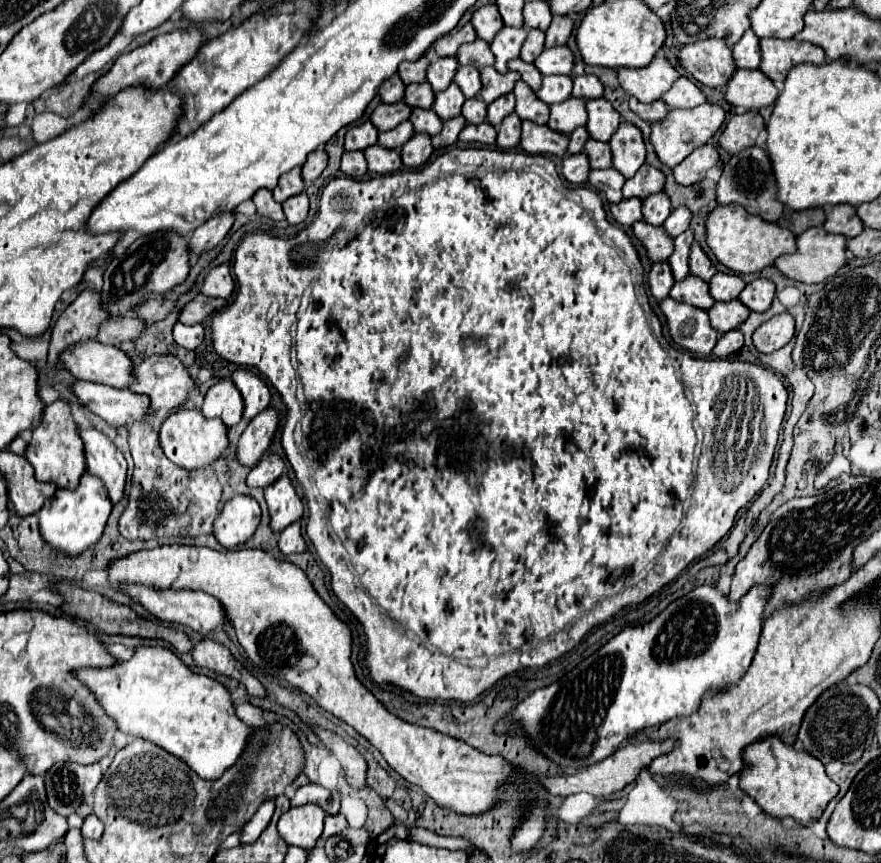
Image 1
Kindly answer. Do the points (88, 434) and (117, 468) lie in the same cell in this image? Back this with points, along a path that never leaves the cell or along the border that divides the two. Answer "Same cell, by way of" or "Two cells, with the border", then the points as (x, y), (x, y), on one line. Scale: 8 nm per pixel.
Same cell, by way of (108, 454)

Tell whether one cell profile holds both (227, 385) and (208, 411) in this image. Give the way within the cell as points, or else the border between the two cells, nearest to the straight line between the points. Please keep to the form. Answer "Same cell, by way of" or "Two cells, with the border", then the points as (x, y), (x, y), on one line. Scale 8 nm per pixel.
Same cell, by way of (216, 404)

